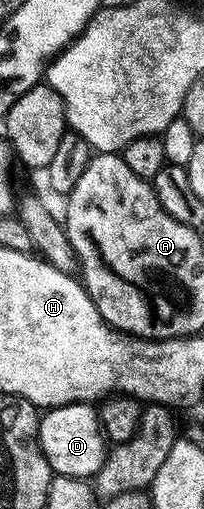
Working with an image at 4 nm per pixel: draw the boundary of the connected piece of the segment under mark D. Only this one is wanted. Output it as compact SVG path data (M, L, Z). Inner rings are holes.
M69 403L49 408L38 420L38 440L54 475L89 480L98 474L108 454L108 440L102 434L97 410L89 403Z

